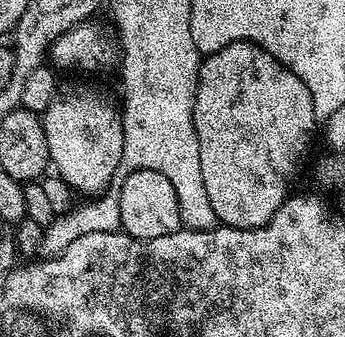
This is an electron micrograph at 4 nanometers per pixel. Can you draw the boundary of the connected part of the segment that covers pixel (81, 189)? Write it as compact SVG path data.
M92 86L61 89L42 116L51 165L68 186L84 196L99 196L113 185L112 177L122 166L124 120L122 110Z

